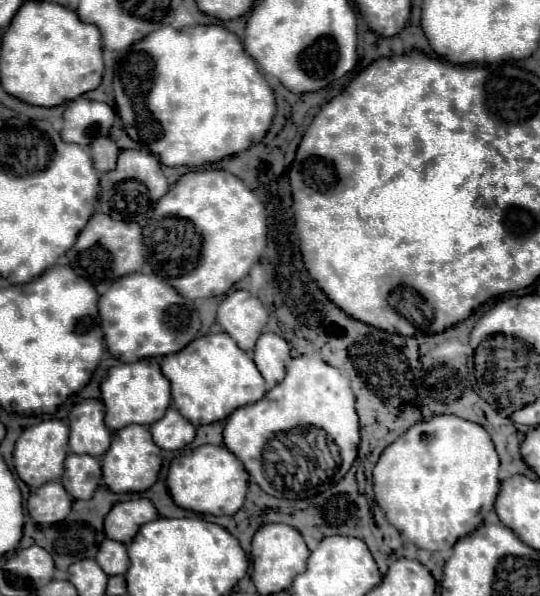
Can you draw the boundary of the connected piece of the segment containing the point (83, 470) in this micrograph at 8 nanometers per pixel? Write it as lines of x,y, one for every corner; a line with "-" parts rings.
69,454
65,460
63,486
75,500
93,498
101,482
101,464
89,454

